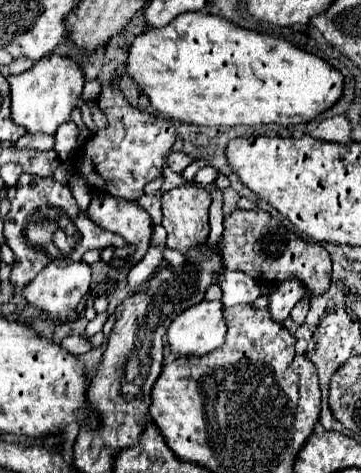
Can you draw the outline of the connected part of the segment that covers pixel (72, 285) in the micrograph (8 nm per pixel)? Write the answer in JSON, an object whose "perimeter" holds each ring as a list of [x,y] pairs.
{"perimeter":[[[77,261],[65,267],[59,267],[55,263],[47,265],[23,291],[25,299],[29,301],[29,305],[49,313],[49,315],[57,315],[61,323],[69,323],[71,315],[77,311],[77,303],[89,293],[91,287],[91,267],[85,261]]]}

